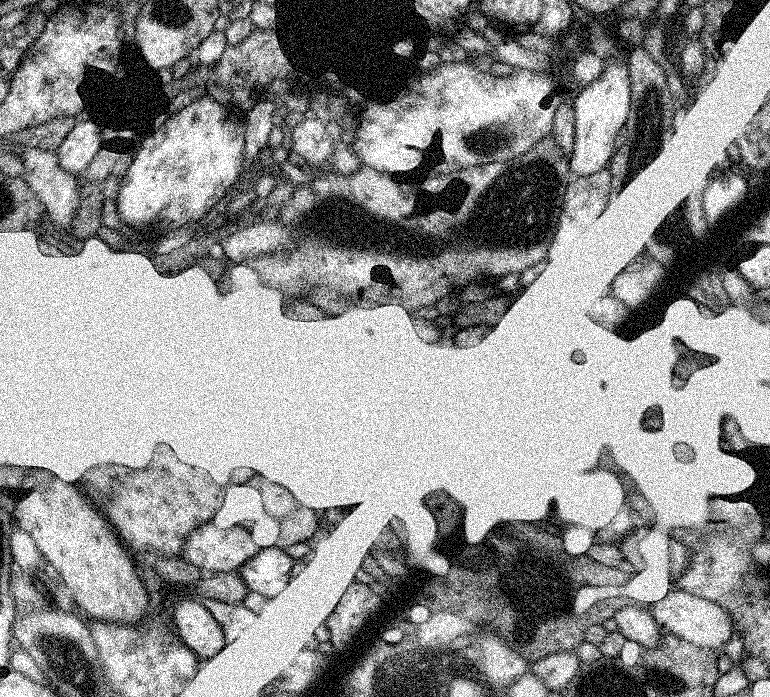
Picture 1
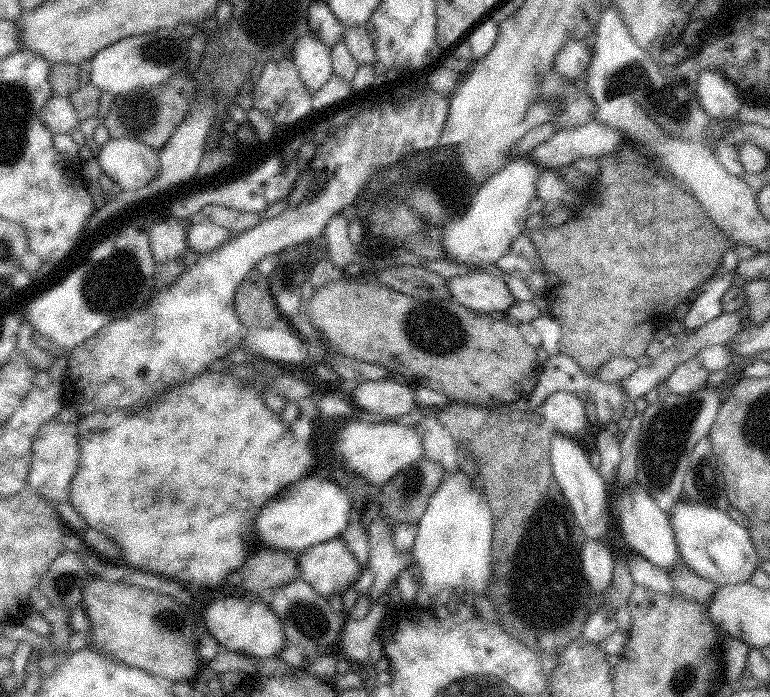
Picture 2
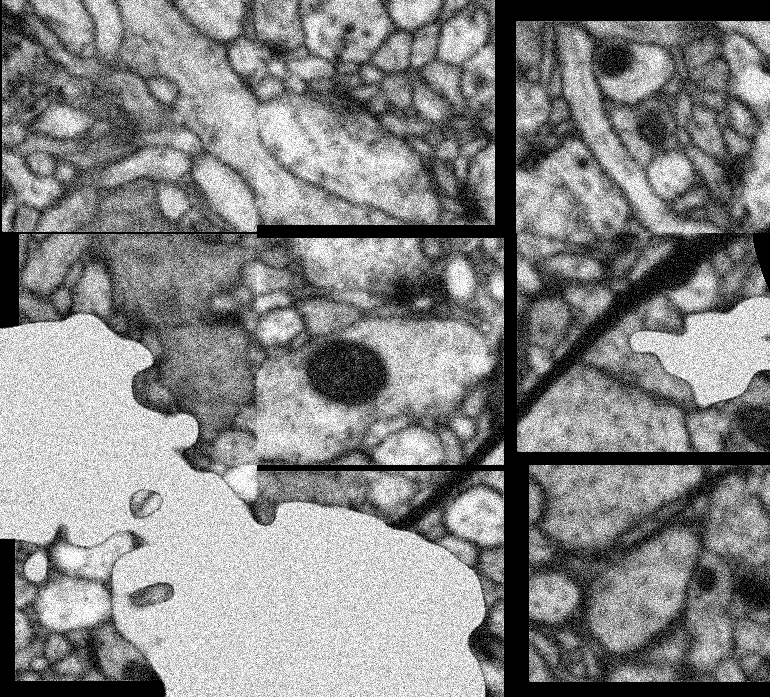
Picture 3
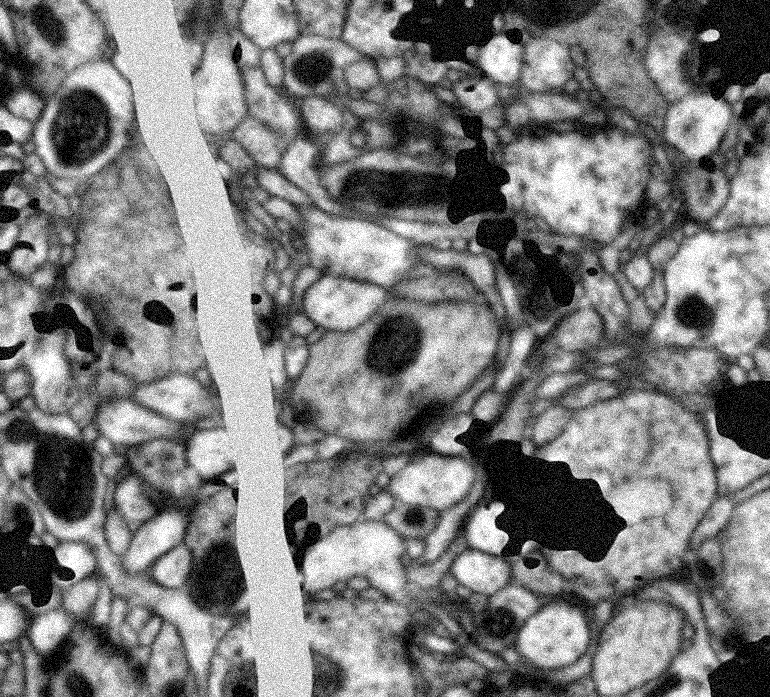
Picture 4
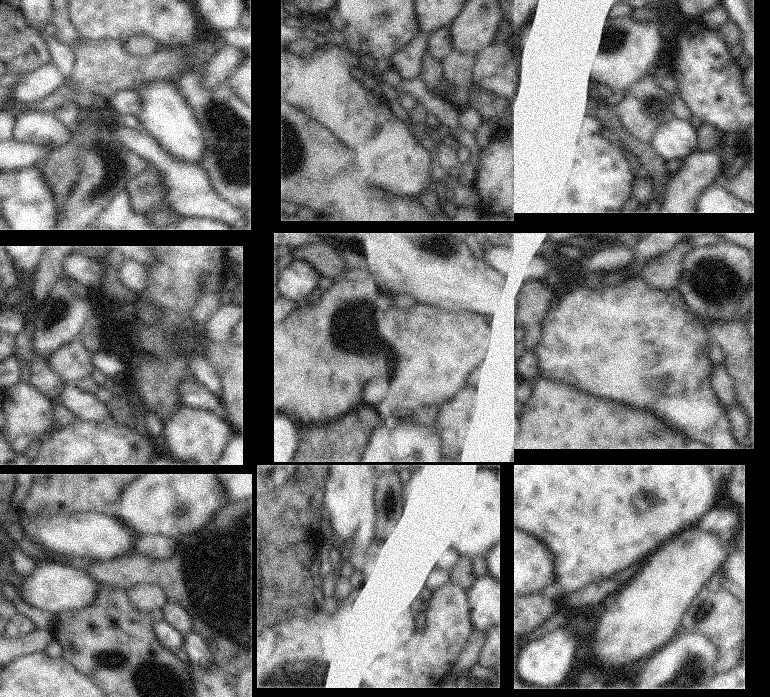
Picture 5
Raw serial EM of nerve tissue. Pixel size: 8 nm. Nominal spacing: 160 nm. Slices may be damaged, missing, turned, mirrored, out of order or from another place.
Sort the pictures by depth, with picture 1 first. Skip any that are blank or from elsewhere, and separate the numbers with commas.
1, 5, 3, 2, 4

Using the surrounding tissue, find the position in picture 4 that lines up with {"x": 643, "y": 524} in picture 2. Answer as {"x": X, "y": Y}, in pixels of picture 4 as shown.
{"x": 99, "y": 544}

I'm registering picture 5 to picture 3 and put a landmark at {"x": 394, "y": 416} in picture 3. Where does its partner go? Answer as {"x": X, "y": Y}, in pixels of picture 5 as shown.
{"x": 409, "y": 406}

